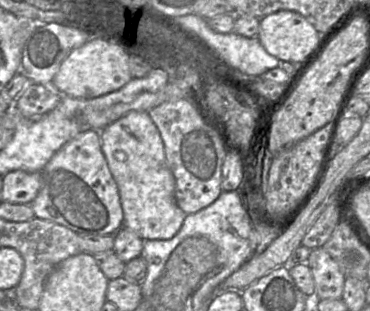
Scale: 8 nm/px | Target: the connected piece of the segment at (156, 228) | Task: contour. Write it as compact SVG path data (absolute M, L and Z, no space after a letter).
M132 111L101 131L100 146L117 184L124 226L143 240L169 240L180 230L186 214L175 199L175 178L169 169L158 128L146 112Z

